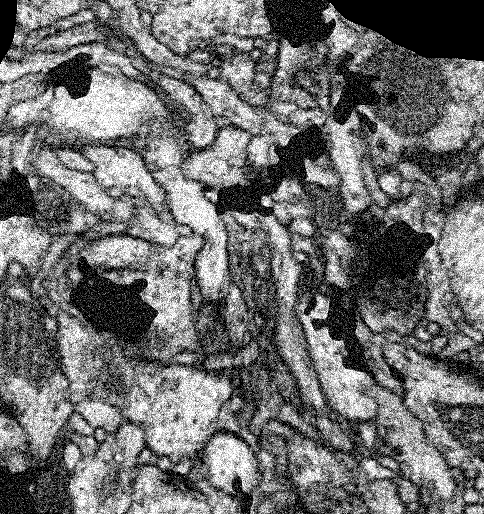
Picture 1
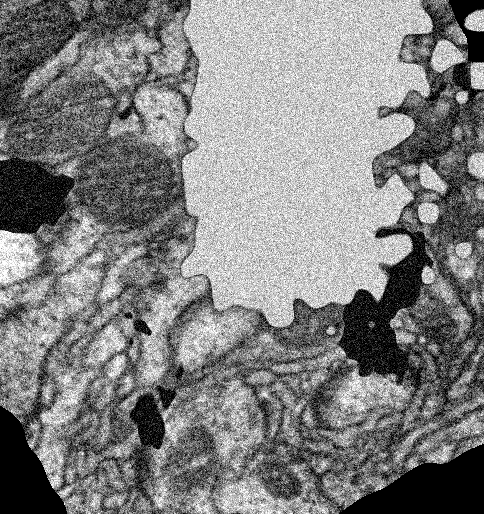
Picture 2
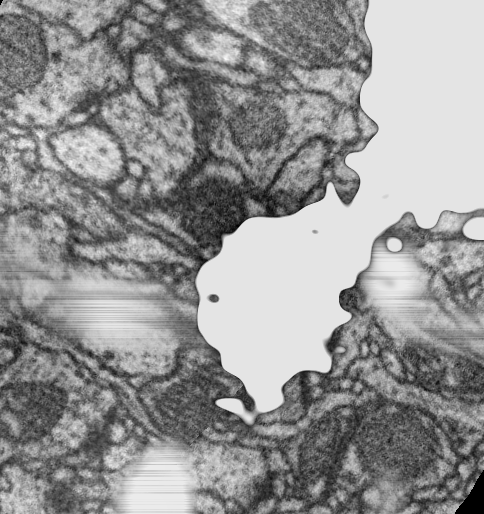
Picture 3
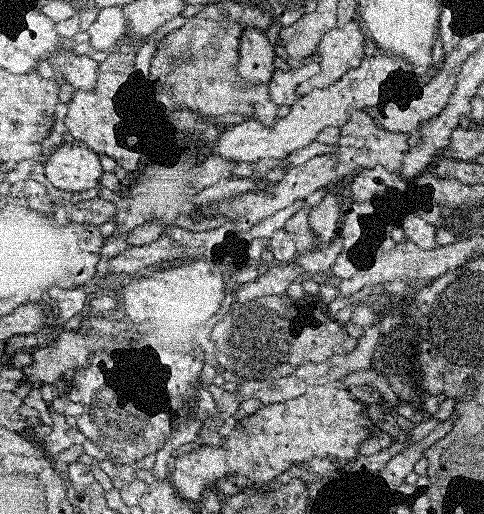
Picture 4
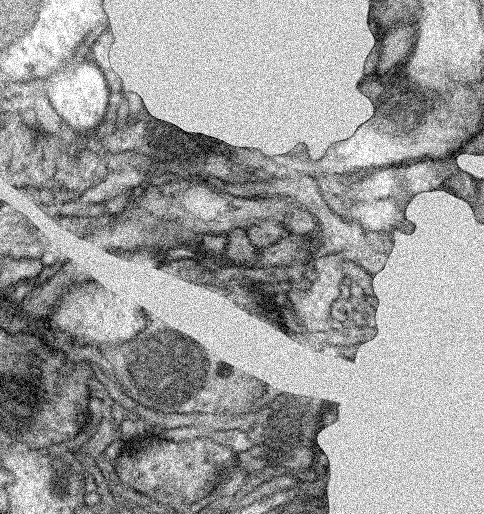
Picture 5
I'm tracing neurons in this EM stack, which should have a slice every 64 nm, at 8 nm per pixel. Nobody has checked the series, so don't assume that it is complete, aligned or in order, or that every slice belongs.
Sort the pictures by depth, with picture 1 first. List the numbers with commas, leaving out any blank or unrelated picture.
1, 4, 3, 5, 2

